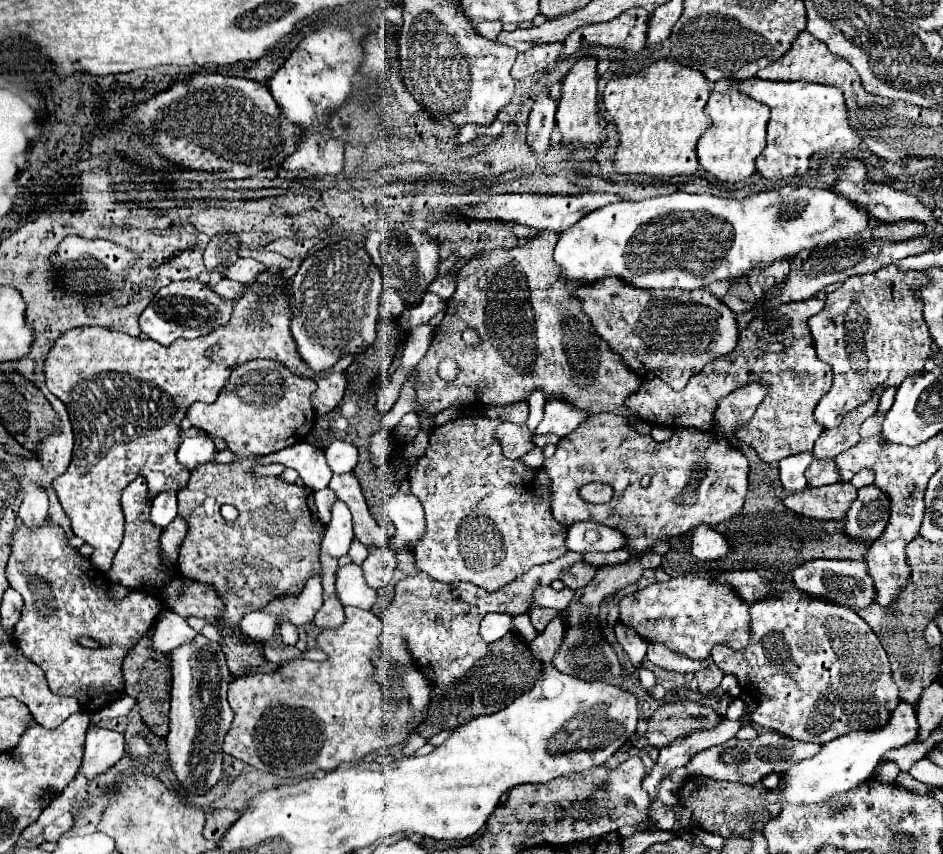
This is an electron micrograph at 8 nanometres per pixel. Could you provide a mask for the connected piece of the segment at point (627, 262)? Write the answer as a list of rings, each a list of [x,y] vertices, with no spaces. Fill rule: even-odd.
[[[787,185],[781,189],[773,189],[773,191],[763,191],[763,193],[755,193],[747,199],[721,199],[721,197],[713,197],[710,194],[691,194],[683,191],[676,191],[670,195],[663,195],[661,197],[653,197],[645,199],[645,201],[619,201],[619,203],[611,203],[605,205],[589,215],[585,215],[581,221],[577,221],[577,225],[573,225],[567,231],[561,231],[557,235],[557,245],[555,245],[555,263],[559,265],[561,273],[561,281],[579,281],[579,283],[595,283],[601,281],[605,277],[617,277],[623,283],[627,283],[629,287],[635,289],[703,289],[709,287],[713,281],[727,281],[733,283],[737,279],[749,277],[749,273],[753,269],[765,269],[771,267],[775,261],[779,259],[791,259],[801,251],[813,251],[813,249],[821,249],[827,247],[835,241],[841,239],[849,239],[849,237],[857,237],[861,235],[865,229],[869,227],[869,215],[863,209],[857,209],[857,205],[853,205],[847,197],[841,197],[833,191],[827,189],[811,189],[811,187],[795,187],[795,185]]]

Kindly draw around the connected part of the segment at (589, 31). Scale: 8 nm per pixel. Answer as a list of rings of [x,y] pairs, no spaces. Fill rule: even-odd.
[[[629,9],[613,21],[585,25],[567,39],[567,43],[563,45],[563,51],[557,59],[557,65],[565,57],[569,57],[569,51],[573,51],[573,47],[577,43],[587,45],[587,47],[623,49],[629,57],[635,57],[635,55],[639,55],[639,51],[645,45],[647,21],[649,21],[649,13],[645,9]]]

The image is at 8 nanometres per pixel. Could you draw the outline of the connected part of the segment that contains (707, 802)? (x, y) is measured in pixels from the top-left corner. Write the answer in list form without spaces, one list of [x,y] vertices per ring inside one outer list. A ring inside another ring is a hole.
[[[689,775],[679,789],[679,803],[693,807],[693,819],[697,825],[709,833],[729,837],[749,837],[749,813],[761,805],[761,793],[765,793],[763,783],[741,785],[729,781],[713,781],[709,777]]]

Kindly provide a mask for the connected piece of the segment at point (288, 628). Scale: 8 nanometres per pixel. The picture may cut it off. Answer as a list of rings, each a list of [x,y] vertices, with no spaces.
[[[283,621],[283,623],[279,625],[279,629],[281,629],[281,639],[283,639],[285,645],[295,645],[295,643],[297,643],[299,631],[297,631],[297,627],[295,627],[293,623]]]

